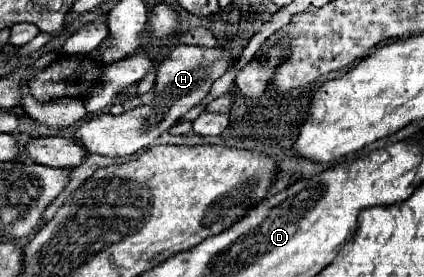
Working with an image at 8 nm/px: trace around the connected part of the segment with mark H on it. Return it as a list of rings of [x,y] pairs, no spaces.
[[[178,45],[160,65],[152,103],[138,109],[128,109],[118,117],[110,113],[100,113],[94,115],[92,119],[84,119],[84,123],[76,131],[76,141],[90,155],[102,155],[102,157],[128,157],[144,147],[150,147],[156,137],[168,131],[184,113],[188,113],[204,99],[204,95],[210,91],[210,85],[218,77],[222,77],[222,73],[232,65],[232,59],[234,55],[228,49]]]

